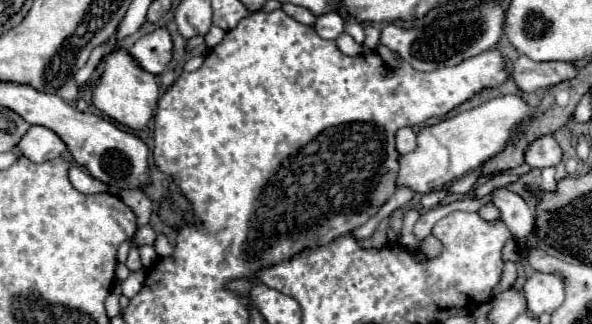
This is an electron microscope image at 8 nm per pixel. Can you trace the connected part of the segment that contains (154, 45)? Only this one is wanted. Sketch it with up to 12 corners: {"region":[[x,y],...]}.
{"region":[[157,28],[129,50],[141,70],[159,76],[171,60],[171,36]]}

